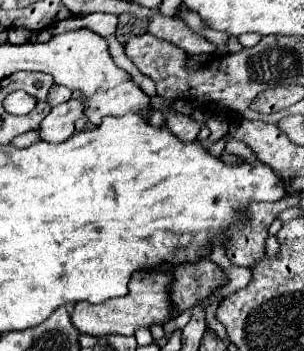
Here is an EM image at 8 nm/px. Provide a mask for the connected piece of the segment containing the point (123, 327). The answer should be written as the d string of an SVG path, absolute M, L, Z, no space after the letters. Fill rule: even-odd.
M136 271L128 283L128 295L120 297L120 299L110 299L104 301L100 305L92 305L86 301L74 303L72 307L72 323L80 333L86 335L110 335L110 333L118 333L118 335L134 335L134 331L140 325L150 327L152 323L166 323L168 319L172 319L172 305L168 299L168 285L172 283L172 279L166 273L158 273L158 271Z

